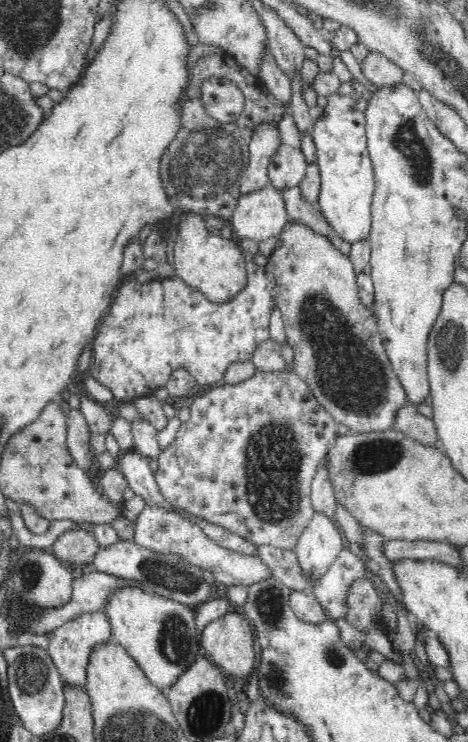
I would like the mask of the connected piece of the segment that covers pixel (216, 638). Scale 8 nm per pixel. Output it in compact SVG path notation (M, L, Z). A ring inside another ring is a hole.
M237 612L226 613L213 621L199 634L202 655L224 673L248 677L254 668L254 634L249 621Z

